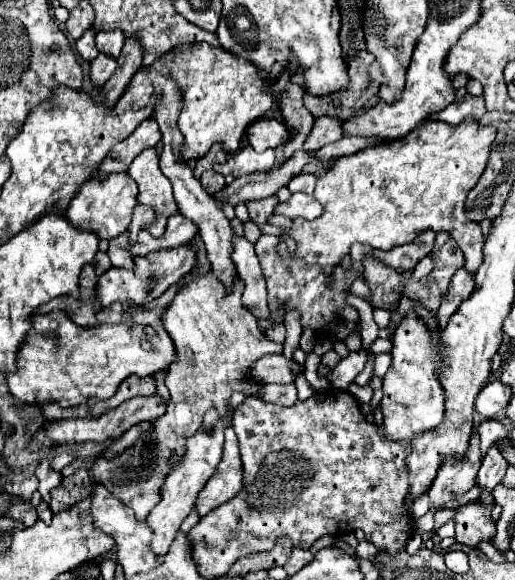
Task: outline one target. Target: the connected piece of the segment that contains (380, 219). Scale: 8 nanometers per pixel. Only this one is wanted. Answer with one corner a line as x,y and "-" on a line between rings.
478,119
462,121
458,125
446,125
442,121
424,121
404,139
378,143
374,147
366,147
350,157
340,157
334,161
334,167
322,175
316,183
314,197
322,203
324,213
314,221
300,221
292,223
292,229
286,231
298,243
296,257
302,257
308,265
318,263
320,267
338,265
344,255
348,255
350,245
360,241
368,243
374,249
388,251
392,247
410,243
418,237
418,233
432,229
432,231
448,231
456,243
460,245
466,257
466,269
476,273
478,265
482,263
482,245
484,235
478,223
470,223
464,217
464,201
468,191
478,183
482,171
486,169
488,153
494,143
496,129
482,127

